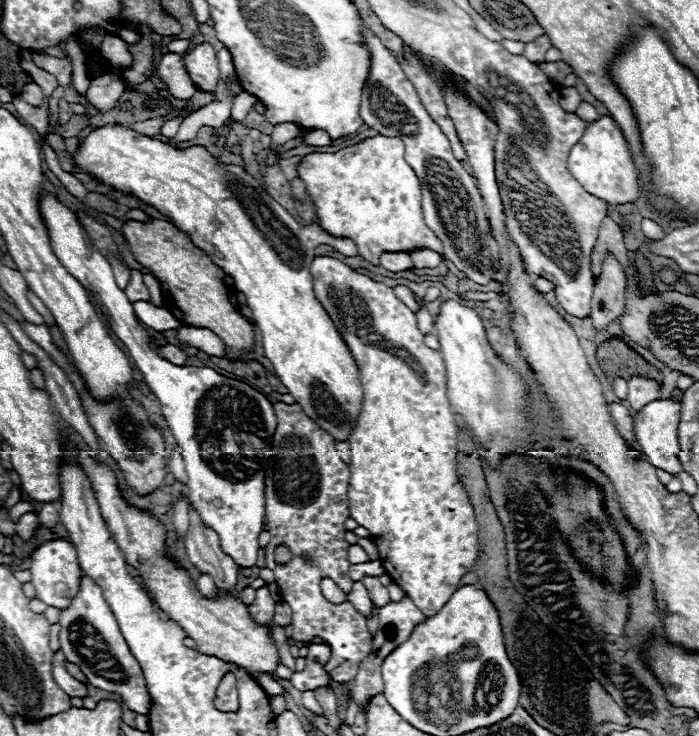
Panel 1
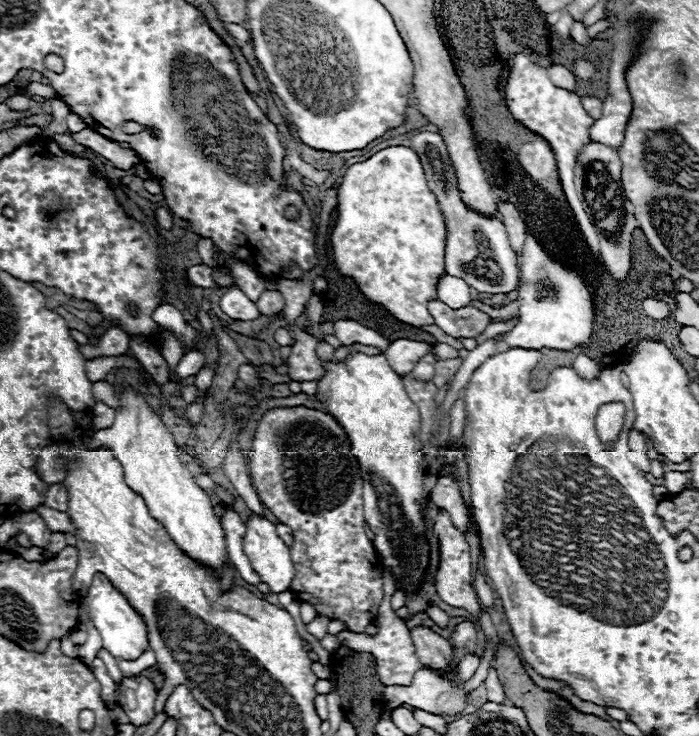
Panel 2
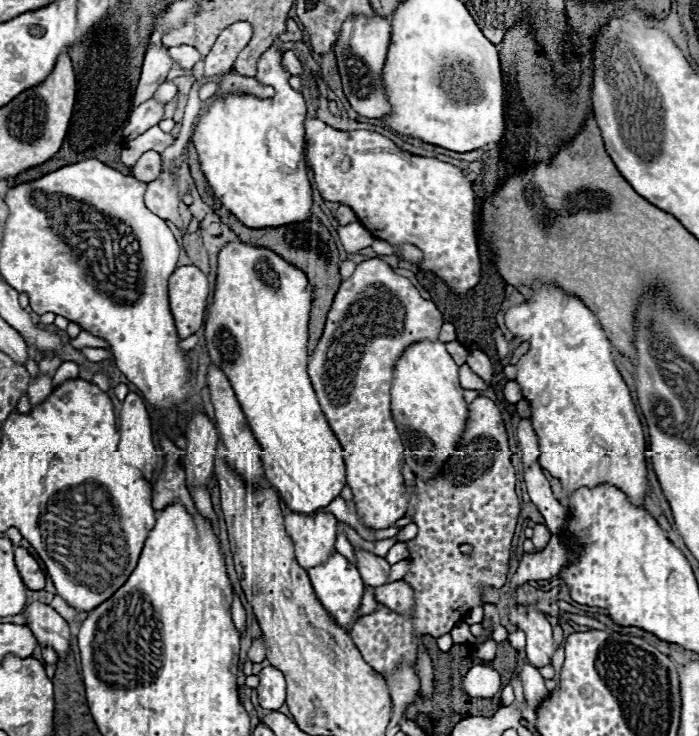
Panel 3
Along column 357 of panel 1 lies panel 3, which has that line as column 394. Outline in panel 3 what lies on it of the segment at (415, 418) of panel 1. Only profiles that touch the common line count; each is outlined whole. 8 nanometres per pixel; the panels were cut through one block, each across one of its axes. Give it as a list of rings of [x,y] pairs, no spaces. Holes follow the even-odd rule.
[[[368,258],[356,266],[354,274],[348,280],[342,280],[330,306],[324,332],[312,356],[308,358],[308,372],[318,394],[320,406],[344,450],[346,480],[352,488],[358,514],[370,528],[388,528],[392,522],[404,516],[408,506],[404,478],[400,472],[402,440],[390,412],[392,368],[402,350],[412,342],[436,340],[440,326],[442,314],[434,306],[434,302],[424,300],[416,286],[408,278],[398,276],[384,260]]]

